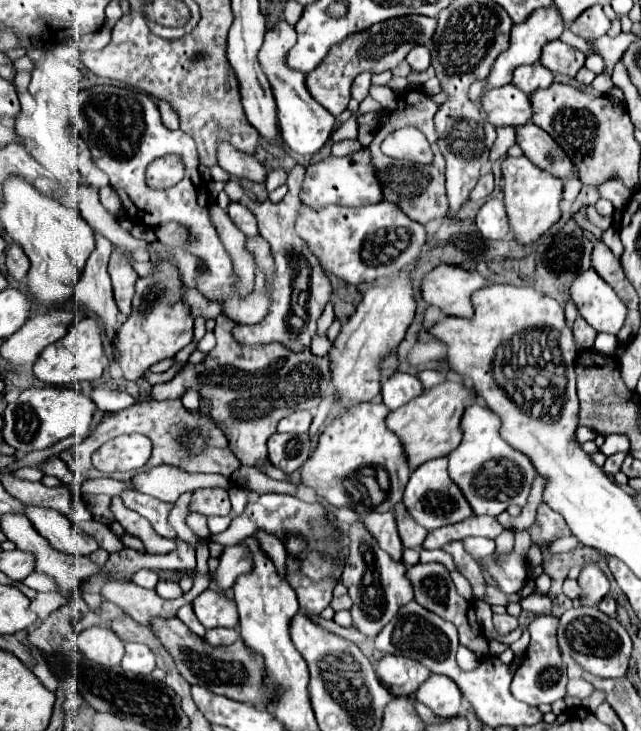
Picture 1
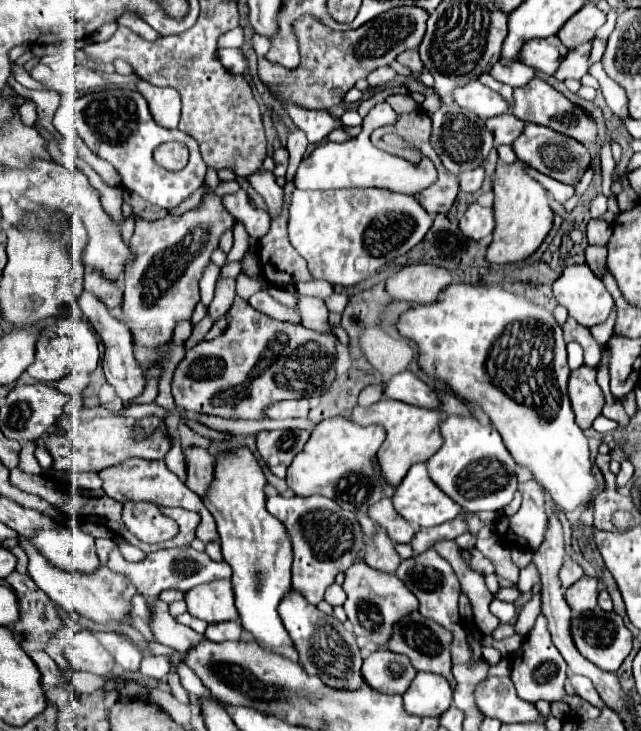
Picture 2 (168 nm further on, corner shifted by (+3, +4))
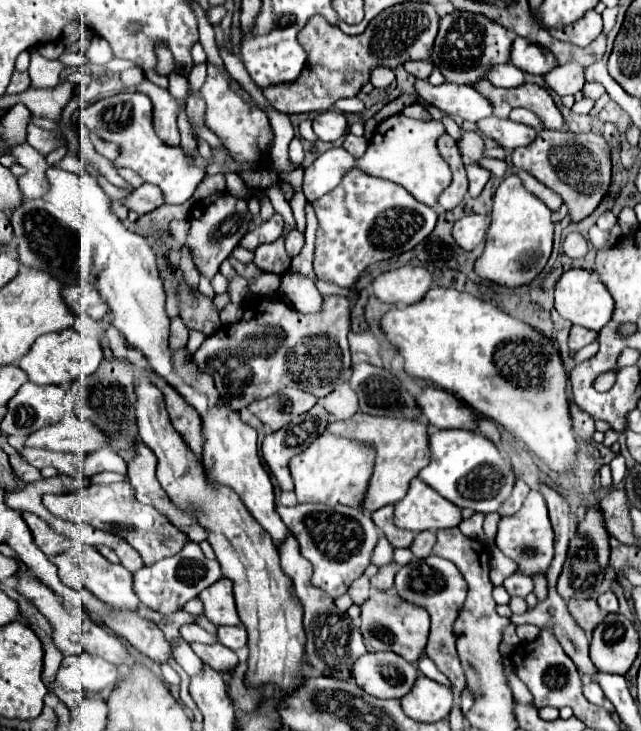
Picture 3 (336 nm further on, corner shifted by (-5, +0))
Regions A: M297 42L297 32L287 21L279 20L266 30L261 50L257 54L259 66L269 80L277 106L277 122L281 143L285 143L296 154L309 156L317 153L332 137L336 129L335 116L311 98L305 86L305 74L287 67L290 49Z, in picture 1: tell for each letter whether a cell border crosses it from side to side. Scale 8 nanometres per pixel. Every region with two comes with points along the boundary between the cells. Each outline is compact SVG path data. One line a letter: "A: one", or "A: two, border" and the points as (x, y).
A: one

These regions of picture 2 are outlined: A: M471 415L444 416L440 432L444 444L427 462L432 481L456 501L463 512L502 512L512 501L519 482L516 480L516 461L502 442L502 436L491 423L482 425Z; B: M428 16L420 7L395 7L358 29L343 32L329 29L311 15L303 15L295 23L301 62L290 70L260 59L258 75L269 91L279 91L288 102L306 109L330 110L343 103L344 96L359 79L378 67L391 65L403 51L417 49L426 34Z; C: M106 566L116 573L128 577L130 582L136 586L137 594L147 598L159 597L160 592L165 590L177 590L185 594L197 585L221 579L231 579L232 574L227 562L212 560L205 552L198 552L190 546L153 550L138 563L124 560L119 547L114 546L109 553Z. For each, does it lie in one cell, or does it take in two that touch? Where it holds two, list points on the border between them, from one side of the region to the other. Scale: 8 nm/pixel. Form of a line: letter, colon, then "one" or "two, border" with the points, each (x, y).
A: one
B: one
C: one

